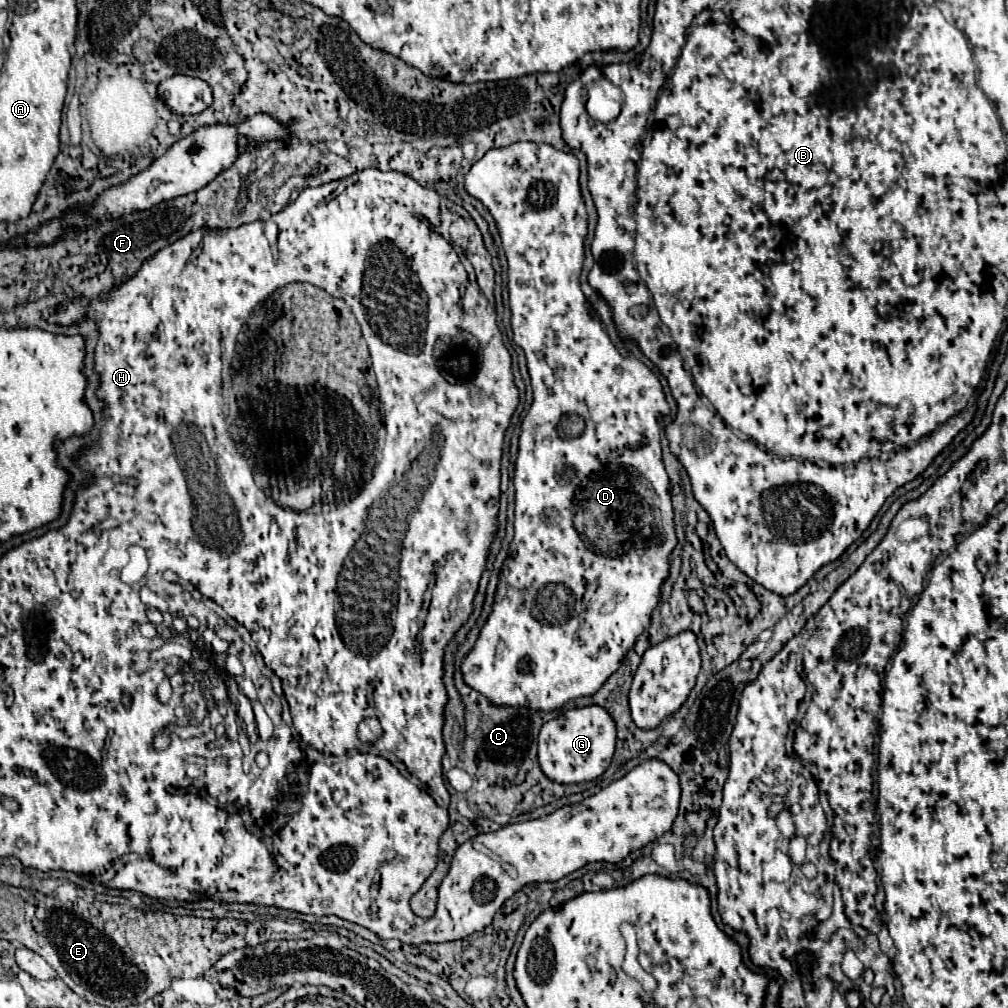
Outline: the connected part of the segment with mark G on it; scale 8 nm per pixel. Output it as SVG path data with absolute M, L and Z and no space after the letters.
M601 705L569 709L547 721L539 733L539 765L557 783L585 783L601 777L615 753L617 729L611 713Z

